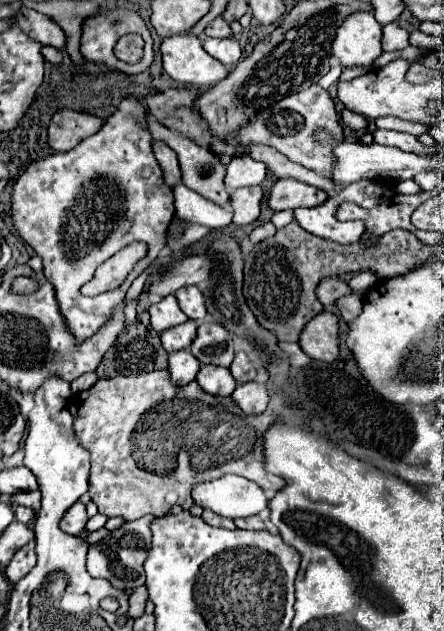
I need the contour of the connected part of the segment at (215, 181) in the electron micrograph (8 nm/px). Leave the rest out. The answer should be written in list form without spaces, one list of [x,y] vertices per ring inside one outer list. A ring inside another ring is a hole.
[[[150,119],[146,127],[152,133],[152,139],[162,139],[168,147],[172,147],[176,151],[178,161],[180,161],[180,169],[182,169],[182,183],[188,189],[200,193],[202,197],[214,201],[216,205],[226,205],[228,203],[228,193],[226,193],[226,187],[224,187],[224,181],[222,181],[226,167],[220,163],[220,159],[210,149],[204,149],[204,147],[196,145],[192,139],[188,139],[188,137],[184,137],[180,133],[174,133],[170,129],[166,129],[156,119]]]

